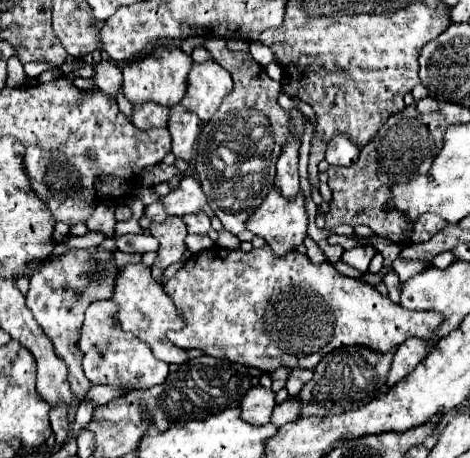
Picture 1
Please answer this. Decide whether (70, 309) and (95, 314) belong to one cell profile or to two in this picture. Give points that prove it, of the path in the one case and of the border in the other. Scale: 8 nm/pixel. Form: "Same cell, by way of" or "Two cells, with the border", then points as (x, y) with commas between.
Two cells, with the border (93, 385), (84, 375), (82, 365), (83, 353), (77, 346), (79, 332), (85, 319), (86, 309), (94, 301), (111, 299)

